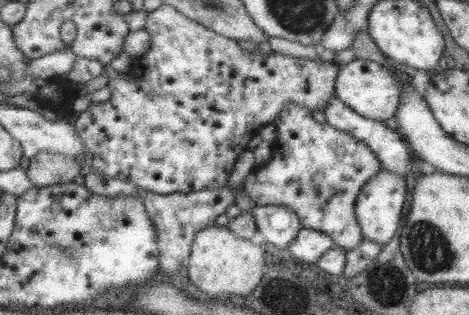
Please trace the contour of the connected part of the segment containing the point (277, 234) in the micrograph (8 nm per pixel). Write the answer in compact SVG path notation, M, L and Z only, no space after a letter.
M256 205L247 212L253 218L256 230L263 235L265 243L271 243L279 249L286 248L301 228L299 218L283 206Z

